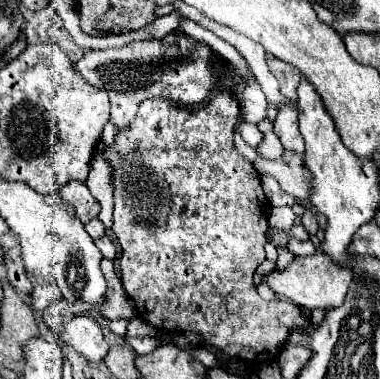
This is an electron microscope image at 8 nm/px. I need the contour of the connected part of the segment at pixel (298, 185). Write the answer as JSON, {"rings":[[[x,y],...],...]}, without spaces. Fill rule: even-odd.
{"rings":[[[239,117],[237,121],[237,130],[235,130],[235,142],[237,142],[237,150],[253,162],[255,170],[259,174],[267,172],[271,174],[279,186],[291,194],[293,198],[297,200],[307,200],[309,196],[309,180],[311,180],[311,174],[309,170],[303,166],[303,158],[299,154],[293,154],[293,150],[283,150],[283,156],[279,160],[263,160],[257,156],[257,152],[247,146],[239,134],[239,128],[244,122],[242,117]]]}

